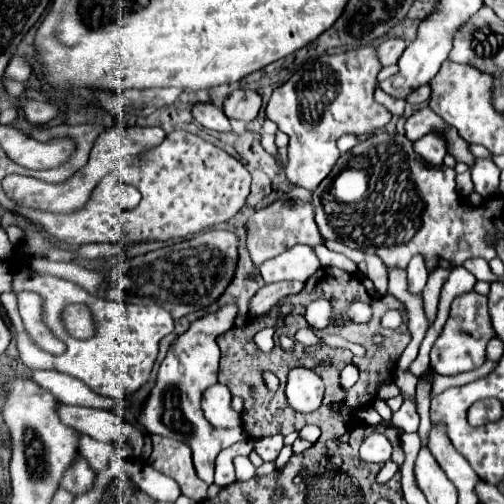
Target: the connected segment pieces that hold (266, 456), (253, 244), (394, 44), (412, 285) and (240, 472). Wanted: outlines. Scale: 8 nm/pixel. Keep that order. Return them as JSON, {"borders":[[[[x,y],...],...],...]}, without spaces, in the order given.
{"borders":[[[[272,435],[272,437],[262,437],[258,441],[254,441],[254,451],[262,457],[264,463],[268,461],[276,461],[280,449],[282,449],[282,435]]],[[[276,199],[274,203],[268,203],[266,207],[254,211],[248,217],[246,231],[248,231],[246,247],[250,251],[252,263],[256,263],[256,265],[280,255],[282,251],[286,251],[286,247],[294,247],[296,243],[304,243],[304,245],[312,245],[312,247],[322,243],[320,231],[314,223],[312,205],[302,199]]],[[[386,39],[378,45],[378,57],[380,57],[380,63],[382,65],[394,65],[402,51],[406,49],[406,43],[402,39]]],[[[416,255],[414,261],[410,261],[406,271],[408,271],[408,289],[410,289],[410,293],[420,295],[424,285],[426,285],[426,279],[428,279],[428,273],[426,273],[426,267],[422,263],[422,257]]],[[[236,457],[234,459],[234,469],[236,469],[236,479],[238,481],[248,481],[254,477],[256,467],[252,465],[252,461],[248,457]]]]}

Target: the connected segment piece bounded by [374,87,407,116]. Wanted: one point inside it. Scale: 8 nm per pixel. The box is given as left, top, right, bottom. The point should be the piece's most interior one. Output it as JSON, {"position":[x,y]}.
{"position":[396,106]}

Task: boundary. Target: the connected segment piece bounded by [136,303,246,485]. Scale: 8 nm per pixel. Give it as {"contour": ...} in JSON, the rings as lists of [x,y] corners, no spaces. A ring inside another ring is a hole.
{"contour":[[[228,303],[226,307],[220,307],[218,311],[208,313],[202,319],[190,323],[188,331],[178,335],[176,341],[170,345],[164,361],[160,363],[156,385],[152,387],[148,399],[142,403],[140,413],[136,415],[136,421],[144,427],[148,435],[178,437],[178,441],[184,441],[192,449],[198,477],[208,485],[214,483],[216,455],[222,449],[246,439],[242,427],[226,431],[216,431],[214,427],[210,427],[210,423],[202,413],[200,399],[204,389],[216,383],[218,361],[220,361],[220,349],[216,345],[216,337],[234,325],[236,315],[238,315],[238,305]]]}

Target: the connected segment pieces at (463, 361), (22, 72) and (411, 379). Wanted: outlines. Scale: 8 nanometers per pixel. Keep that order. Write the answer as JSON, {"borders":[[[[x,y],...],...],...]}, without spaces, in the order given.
{"borders":[[[[474,291],[462,293],[462,295],[458,295],[452,301],[450,317],[448,317],[442,333],[438,335],[438,339],[436,339],[434,347],[432,347],[432,353],[430,353],[430,365],[436,369],[436,373],[440,373],[440,375],[458,375],[458,373],[464,373],[464,371],[472,371],[472,369],[480,367],[486,361],[486,345],[496,335],[494,333],[494,327],[490,323],[490,315],[488,315],[486,303],[488,303],[488,299],[484,295],[474,293]]],[[[14,57],[14,59],[10,61],[10,65],[6,67],[6,79],[12,79],[12,81],[26,83],[28,77],[30,77],[30,73],[32,73],[30,65],[24,63],[24,61],[20,61],[20,59],[16,59],[16,57]]],[[[396,367],[393,371],[393,380],[396,384],[402,384],[402,395],[405,398],[414,399],[418,377],[409,371],[402,371]]]]}

